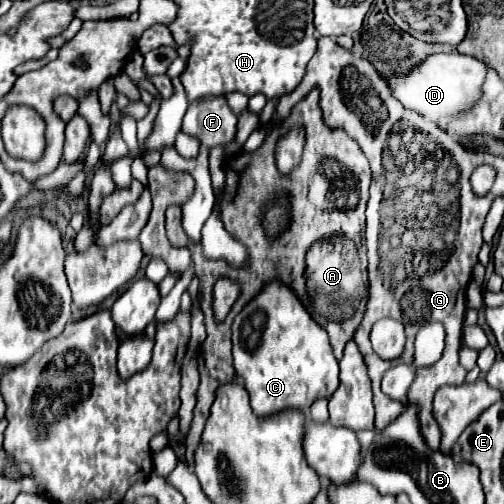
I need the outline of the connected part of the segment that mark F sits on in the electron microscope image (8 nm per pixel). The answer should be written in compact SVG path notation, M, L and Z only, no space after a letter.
M203 97L189 105L181 131L197 137L203 147L225 147L235 139L237 117L225 97Z

